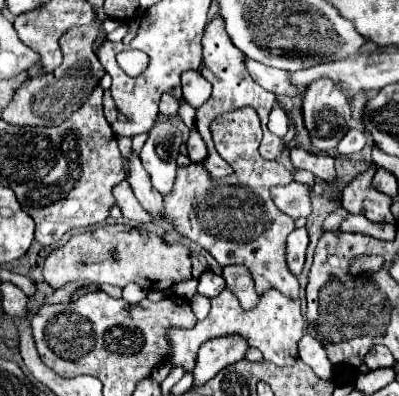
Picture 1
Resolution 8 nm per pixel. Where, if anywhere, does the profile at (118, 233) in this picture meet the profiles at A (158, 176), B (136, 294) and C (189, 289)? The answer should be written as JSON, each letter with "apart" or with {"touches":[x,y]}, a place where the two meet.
{"A":"apart","B":{"touches":[137,283]},"C":{"touches":[180,281]}}

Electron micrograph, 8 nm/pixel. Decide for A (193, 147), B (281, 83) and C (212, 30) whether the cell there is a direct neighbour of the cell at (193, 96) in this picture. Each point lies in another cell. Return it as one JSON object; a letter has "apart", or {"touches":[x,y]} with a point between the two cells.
{"A":"apart","B":"apart","C":{"touches":[211,88]}}

